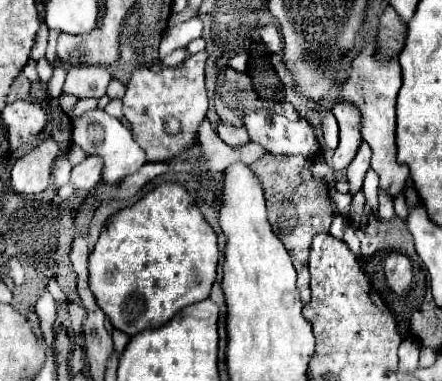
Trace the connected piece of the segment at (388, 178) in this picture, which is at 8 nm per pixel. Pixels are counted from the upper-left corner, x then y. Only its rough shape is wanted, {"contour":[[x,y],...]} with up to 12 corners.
{"contour":[[367,43],[343,83],[343,101],[363,115],[371,169],[389,197],[403,193],[397,163],[397,59],[379,61]]}

